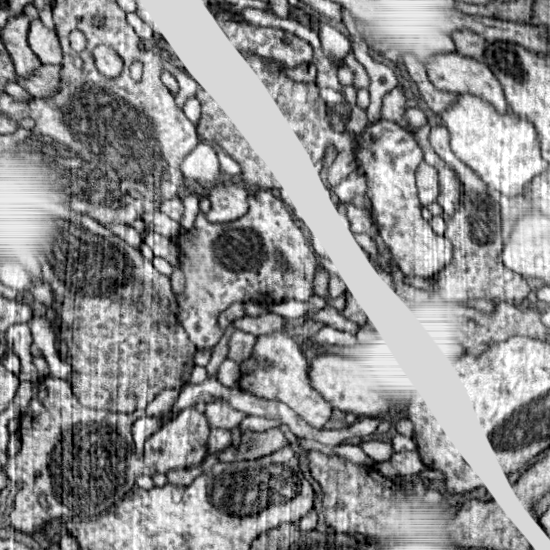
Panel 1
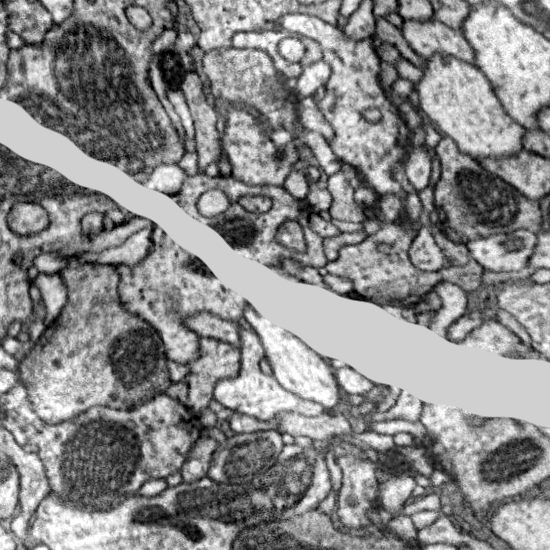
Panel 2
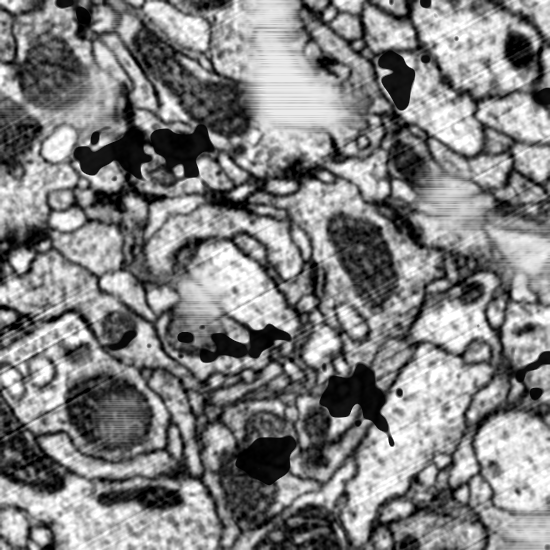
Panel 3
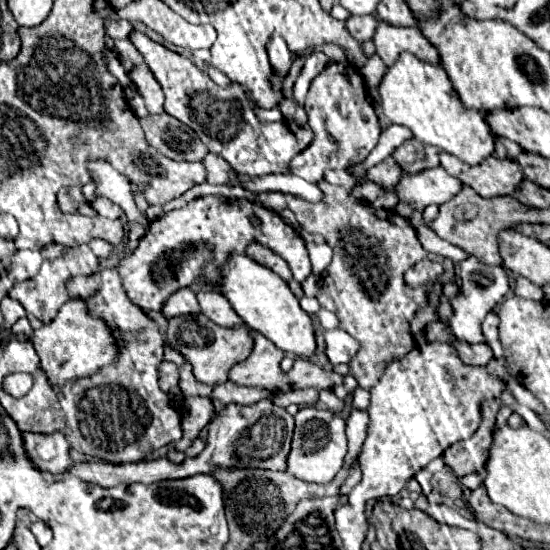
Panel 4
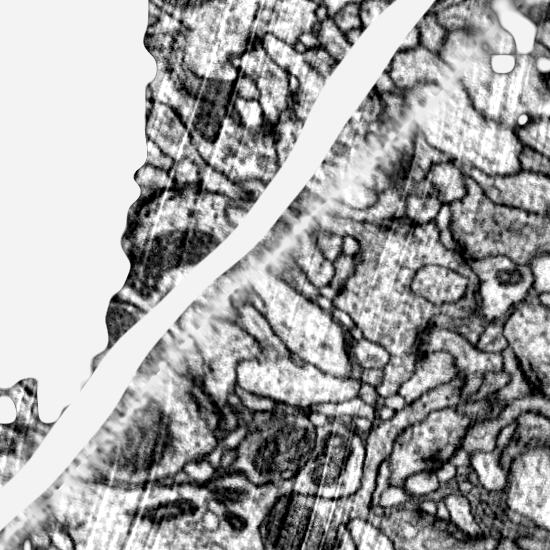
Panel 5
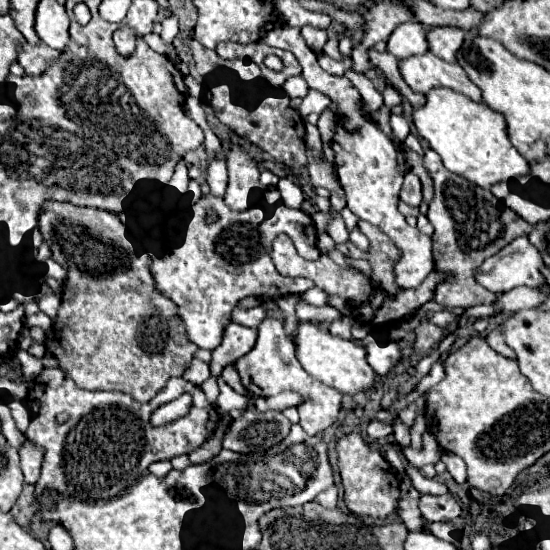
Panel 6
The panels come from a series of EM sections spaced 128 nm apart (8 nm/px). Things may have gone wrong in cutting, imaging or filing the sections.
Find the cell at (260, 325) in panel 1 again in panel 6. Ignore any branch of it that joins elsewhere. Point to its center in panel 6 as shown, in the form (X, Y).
(251, 318)

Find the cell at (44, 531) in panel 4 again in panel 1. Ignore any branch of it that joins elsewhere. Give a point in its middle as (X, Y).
(70, 546)

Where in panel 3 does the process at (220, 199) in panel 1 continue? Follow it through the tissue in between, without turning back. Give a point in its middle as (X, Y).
(224, 111)

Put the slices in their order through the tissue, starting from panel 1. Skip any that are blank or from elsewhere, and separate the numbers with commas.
1, 6, 2, 5, 4, 3

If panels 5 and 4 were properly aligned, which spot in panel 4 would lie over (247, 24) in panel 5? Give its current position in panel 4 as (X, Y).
(264, 29)

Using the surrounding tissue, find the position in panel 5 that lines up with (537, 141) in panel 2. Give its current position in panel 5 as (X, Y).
(546, 166)

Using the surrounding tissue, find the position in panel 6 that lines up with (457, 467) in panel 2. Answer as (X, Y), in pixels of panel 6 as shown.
(468, 442)

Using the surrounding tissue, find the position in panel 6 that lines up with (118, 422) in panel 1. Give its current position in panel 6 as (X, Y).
(131, 413)

